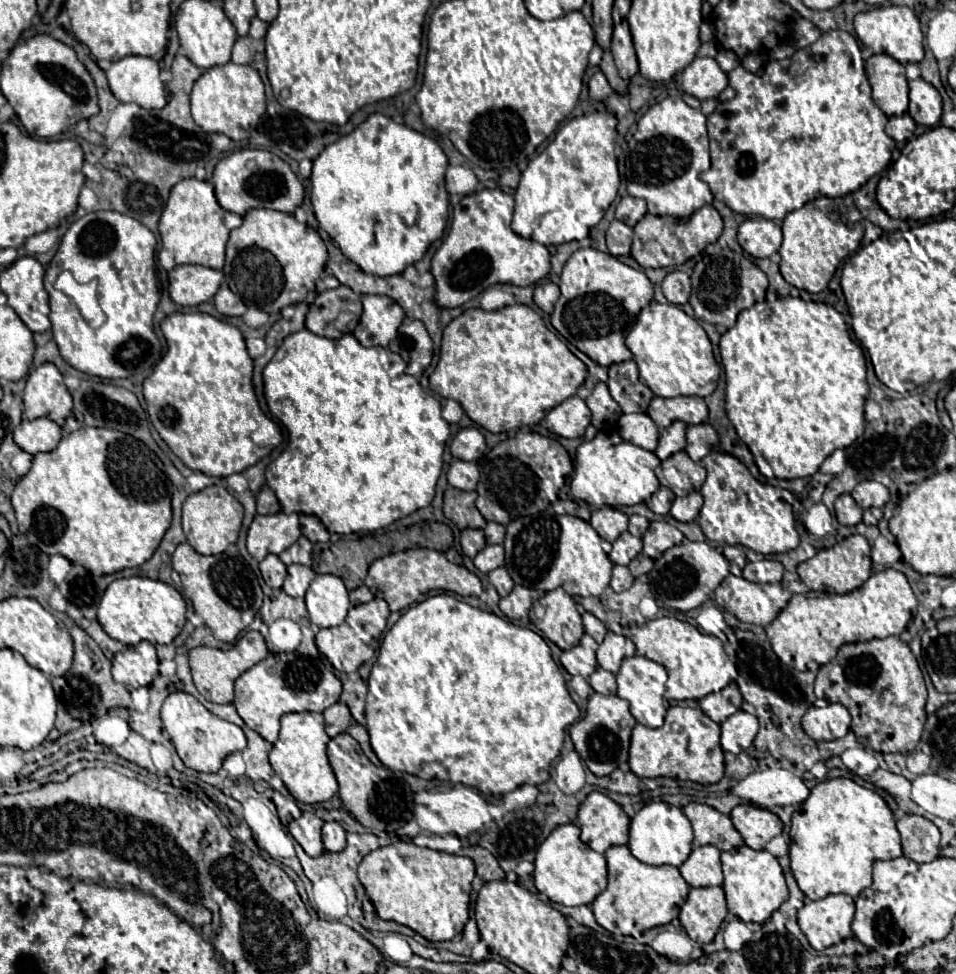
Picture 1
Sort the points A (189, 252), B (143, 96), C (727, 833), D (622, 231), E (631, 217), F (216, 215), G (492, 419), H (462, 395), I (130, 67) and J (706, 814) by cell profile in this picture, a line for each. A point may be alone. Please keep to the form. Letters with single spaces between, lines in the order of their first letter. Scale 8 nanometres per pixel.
A F
B I
C J
D
E
G H

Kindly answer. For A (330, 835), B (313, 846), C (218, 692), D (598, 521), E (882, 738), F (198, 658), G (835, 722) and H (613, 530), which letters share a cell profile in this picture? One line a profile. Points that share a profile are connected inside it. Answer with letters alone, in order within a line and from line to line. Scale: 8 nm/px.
A
B
C F
D H
E
G

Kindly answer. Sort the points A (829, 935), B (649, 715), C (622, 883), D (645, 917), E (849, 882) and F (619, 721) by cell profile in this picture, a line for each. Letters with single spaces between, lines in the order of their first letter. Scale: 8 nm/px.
A
B
C D
E
F

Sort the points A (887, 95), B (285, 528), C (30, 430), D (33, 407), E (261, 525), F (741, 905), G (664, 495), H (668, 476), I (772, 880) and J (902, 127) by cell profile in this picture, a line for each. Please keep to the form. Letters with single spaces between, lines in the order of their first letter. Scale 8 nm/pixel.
A
B E
C
D
F I
G
H
J

